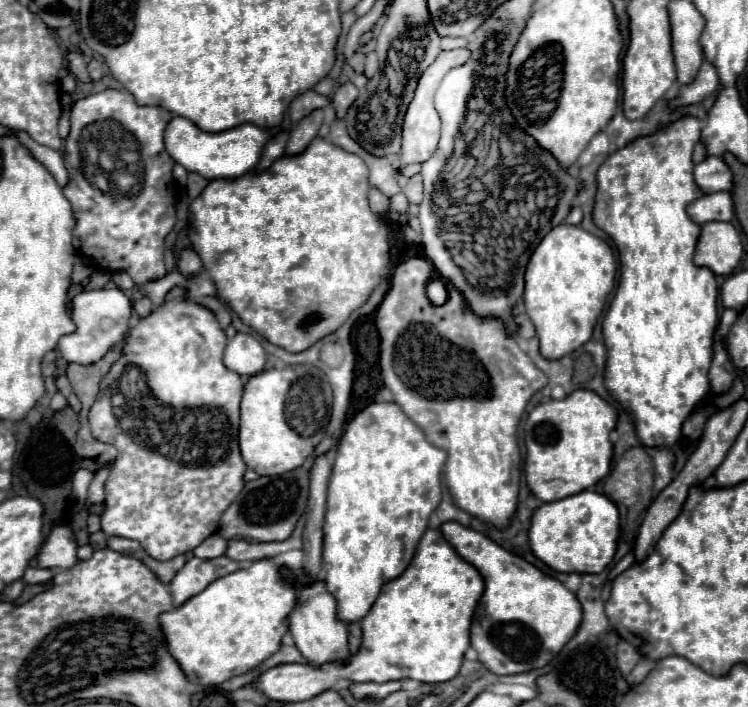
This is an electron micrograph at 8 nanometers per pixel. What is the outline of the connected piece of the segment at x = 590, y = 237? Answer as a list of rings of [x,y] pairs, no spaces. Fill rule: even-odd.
[[[558,224],[546,234],[528,262],[524,290],[526,314],[536,326],[544,358],[558,360],[590,340],[594,324],[614,288],[614,276],[616,262],[612,250],[598,236],[572,224]]]

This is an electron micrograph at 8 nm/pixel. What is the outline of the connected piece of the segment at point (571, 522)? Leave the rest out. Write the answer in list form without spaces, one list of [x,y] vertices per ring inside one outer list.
[[[584,490],[580,494],[542,504],[530,526],[530,546],[534,554],[558,572],[598,574],[614,558],[620,536],[620,514],[616,504],[598,492]]]

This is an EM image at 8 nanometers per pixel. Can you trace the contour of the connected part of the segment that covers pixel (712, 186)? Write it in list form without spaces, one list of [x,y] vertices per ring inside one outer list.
[[[710,156],[694,166],[694,180],[704,194],[712,194],[732,186],[732,172],[720,158]]]

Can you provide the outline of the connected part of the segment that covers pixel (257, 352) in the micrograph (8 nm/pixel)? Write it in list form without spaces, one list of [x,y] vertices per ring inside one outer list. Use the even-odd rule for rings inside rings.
[[[236,334],[224,350],[224,366],[240,376],[254,376],[264,370],[266,352],[260,342],[248,334]]]

